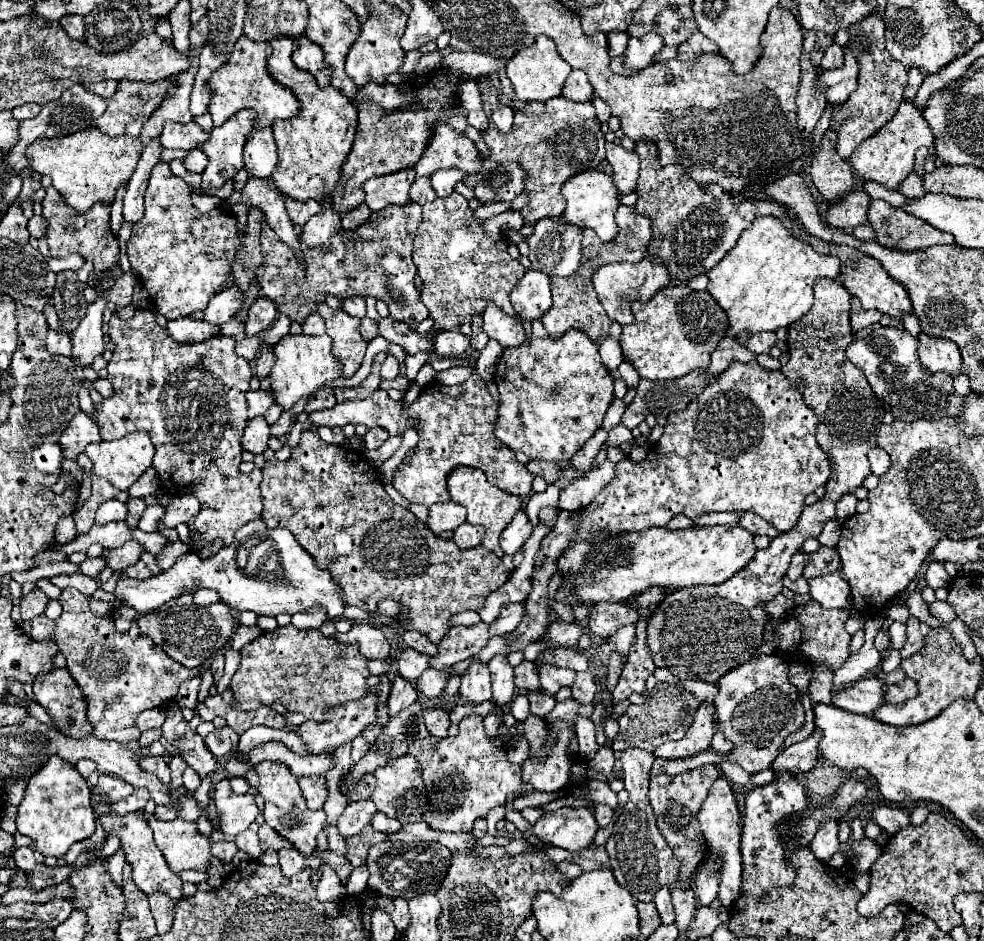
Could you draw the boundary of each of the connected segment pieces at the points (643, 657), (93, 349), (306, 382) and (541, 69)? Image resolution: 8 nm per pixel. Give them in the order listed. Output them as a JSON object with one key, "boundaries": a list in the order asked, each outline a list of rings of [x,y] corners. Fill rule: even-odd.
{"boundaries":[[[[640,618],[636,623],[635,643],[629,651],[629,657],[621,671],[619,683],[613,689],[615,703],[629,699],[631,693],[643,693],[647,677],[655,671],[655,665],[653,665],[649,649],[647,649],[646,624],[644,618]]],[[[99,297],[95,303],[91,303],[87,315],[79,321],[77,329],[71,333],[71,341],[73,341],[71,359],[81,367],[89,367],[93,359],[105,351],[105,339],[101,331],[103,325],[101,317],[105,307],[107,307],[105,297]]],[[[287,333],[277,345],[275,345],[275,367],[269,375],[271,379],[271,389],[275,393],[275,401],[283,407],[283,409],[291,409],[301,397],[317,391],[323,383],[337,379],[341,375],[341,365],[339,361],[333,357],[331,353],[331,337],[329,335],[321,335],[321,337],[313,337],[313,335],[291,335]]],[[[539,35],[537,41],[531,47],[521,49],[519,53],[515,53],[507,61],[505,71],[507,71],[509,81],[513,83],[513,89],[515,89],[517,99],[521,99],[521,101],[547,101],[551,97],[559,97],[561,95],[561,89],[565,85],[565,79],[571,73],[571,65],[565,63],[559,57],[559,53],[557,53],[555,43],[551,41],[551,37]]]]}

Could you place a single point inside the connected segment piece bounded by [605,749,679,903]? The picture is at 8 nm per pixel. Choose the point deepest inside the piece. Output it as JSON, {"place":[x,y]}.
{"place":[640,860]}

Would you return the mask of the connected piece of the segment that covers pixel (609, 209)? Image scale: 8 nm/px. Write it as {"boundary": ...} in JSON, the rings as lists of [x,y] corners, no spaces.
{"boundary":[[[595,169],[585,171],[583,175],[575,175],[569,181],[565,181],[561,195],[567,201],[567,207],[565,207],[565,213],[563,213],[563,217],[567,221],[571,221],[573,225],[579,225],[579,227],[593,229],[599,235],[599,239],[605,241],[605,243],[609,243],[617,237],[619,227],[615,223],[615,211],[621,203],[619,203],[619,191],[617,191],[611,175],[595,171]]]}

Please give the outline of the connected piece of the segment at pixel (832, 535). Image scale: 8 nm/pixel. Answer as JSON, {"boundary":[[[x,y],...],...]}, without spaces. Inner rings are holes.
{"boundary":[[[827,521],[827,525],[823,527],[823,531],[819,533],[819,543],[825,547],[835,547],[839,541],[839,529],[841,525],[837,521]]]}

